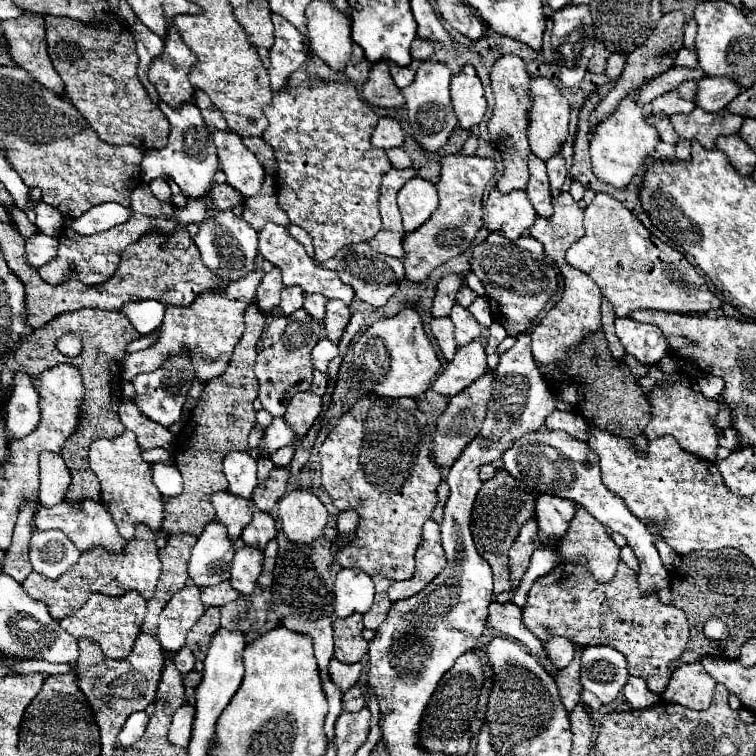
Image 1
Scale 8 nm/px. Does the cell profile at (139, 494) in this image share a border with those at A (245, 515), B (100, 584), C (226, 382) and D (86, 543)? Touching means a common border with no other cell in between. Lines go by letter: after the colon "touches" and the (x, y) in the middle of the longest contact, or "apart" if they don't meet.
A: apart
B: touches (146, 527)
C: touches (163, 513)
D: touches (112, 521)

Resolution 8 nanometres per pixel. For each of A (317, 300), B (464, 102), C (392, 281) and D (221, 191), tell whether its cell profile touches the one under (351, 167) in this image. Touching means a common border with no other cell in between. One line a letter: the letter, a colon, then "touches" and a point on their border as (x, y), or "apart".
A: apart
B: apart
C: touches (356, 242)
D: apart

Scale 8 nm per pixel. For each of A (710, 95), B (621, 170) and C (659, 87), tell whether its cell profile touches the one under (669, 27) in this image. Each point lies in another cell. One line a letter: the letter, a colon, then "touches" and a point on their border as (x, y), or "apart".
A: apart
B: touches (615, 107)
C: touches (655, 77)

